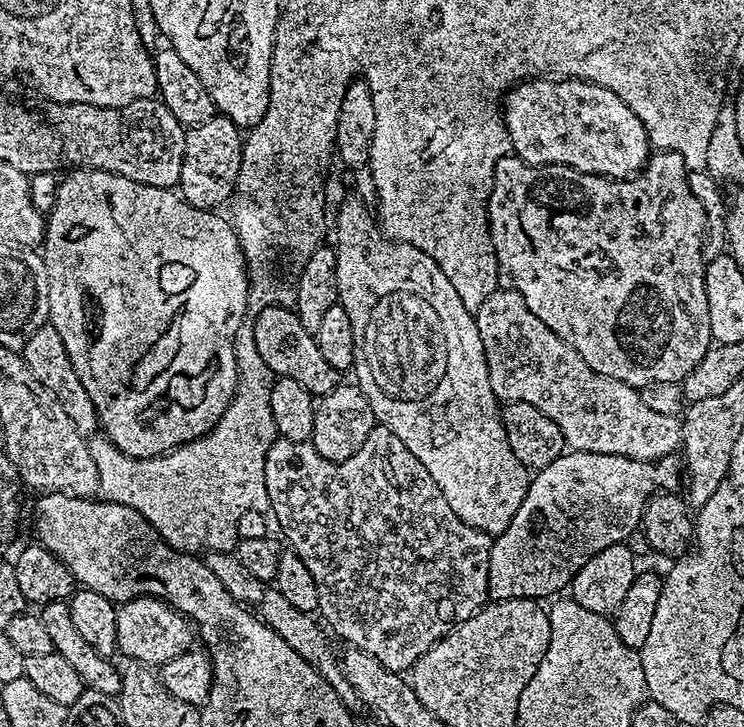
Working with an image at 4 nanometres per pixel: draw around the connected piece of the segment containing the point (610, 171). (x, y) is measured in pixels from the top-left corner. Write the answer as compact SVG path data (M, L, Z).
M529 78L519 81L508 89L502 100L502 115L504 125L508 127L508 141L512 143L512 152L521 156L528 164L557 164L558 166L570 166L579 172L594 174L595 176L608 176L612 180L626 180L630 176L635 176L641 168L648 162L650 155L650 145L648 142L648 131L642 126L638 114L614 94L614 90L606 90L606 86L591 84L589 80L578 80L575 78Z

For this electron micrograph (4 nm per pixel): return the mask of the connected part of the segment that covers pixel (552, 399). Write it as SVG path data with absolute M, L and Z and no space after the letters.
M507 291L492 292L474 313L497 401L521 400L538 406L562 430L565 445L577 452L655 462L681 447L679 415L650 410L637 389L590 370L571 346L528 309L520 292Z

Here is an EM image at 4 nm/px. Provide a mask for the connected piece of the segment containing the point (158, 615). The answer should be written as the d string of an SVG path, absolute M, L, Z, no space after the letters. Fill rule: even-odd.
M140 594L132 599L136 600L125 599L116 610L116 646L119 655L129 656L132 662L140 666L161 666L166 662L170 662L172 658L178 658L179 655L193 647L193 625L182 613L176 611L167 600L163 598L155 600L152 594Z

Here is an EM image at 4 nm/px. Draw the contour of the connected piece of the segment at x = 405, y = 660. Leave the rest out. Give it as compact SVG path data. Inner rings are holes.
M383 426L372 428L360 449L350 458L339 462L324 458L310 442L290 442L283 438L277 438L273 440L270 450L266 454L264 477L266 478L266 494L271 515L276 515L276 520L280 523L285 538L288 539L287 547L296 553L298 559L306 566L306 570L310 570L310 574L318 586L319 615L321 617L324 615L328 619L327 627L337 637L340 635L345 640L345 645L361 648L366 654L378 658L378 662L382 662L382 666L386 666L386 670L404 674L419 660L421 649L419 647L412 648L412 643L415 642L416 635L423 628L428 628L429 641L441 640L457 624L468 620L475 612L480 611L485 604L489 603L488 563L490 562L493 537L479 532L477 528L466 526L466 522L462 522L462 518L458 518L458 514L454 514L454 510L450 510L450 502L446 502L442 490L438 490L438 482L434 482L434 478L430 478L426 466L422 466L422 462L418 462L418 458L414 458L414 454L410 454L410 450L406 450L402 438L398 438L398 434L394 434L389 428ZM320 503L333 504L336 508L316 508L316 504Z

